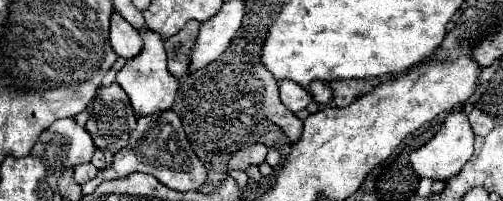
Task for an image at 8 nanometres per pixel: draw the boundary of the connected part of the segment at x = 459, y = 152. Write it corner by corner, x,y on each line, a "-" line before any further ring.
459,108
443,120
443,126
435,134
433,140
429,140
423,148
419,148
411,154
411,166
413,166
415,174
421,178
447,182
451,176
461,172
463,164
467,164
467,160
471,156
473,156
473,130
471,130
471,124
467,120
467,114

